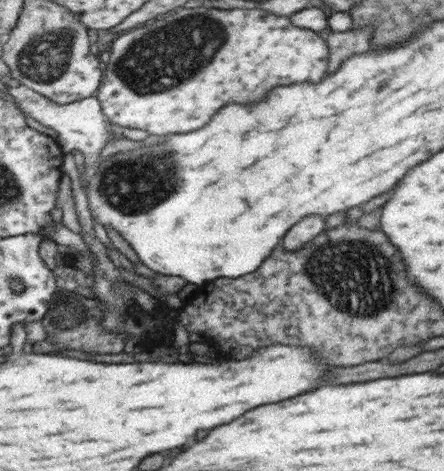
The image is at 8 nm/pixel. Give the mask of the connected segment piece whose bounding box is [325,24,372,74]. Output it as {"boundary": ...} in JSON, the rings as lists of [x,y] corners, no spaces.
{"boundary":[[[372,24],[360,29],[329,32],[325,42],[329,48],[327,74],[332,74],[332,72],[336,72],[336,70],[340,68],[340,64],[342,64],[346,58],[350,58],[354,56],[354,54],[364,54],[364,52],[370,50]]]}

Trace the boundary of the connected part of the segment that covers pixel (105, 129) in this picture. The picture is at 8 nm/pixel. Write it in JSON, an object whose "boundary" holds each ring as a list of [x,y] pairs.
{"boundary":[[[19,84],[16,88],[7,87],[7,89],[8,94],[14,97],[16,103],[20,104],[20,111],[24,112],[24,115],[28,114],[40,124],[58,132],[57,138],[60,139],[60,144],[63,144],[64,152],[70,153],[72,150],[80,150],[82,152],[86,170],[84,183],[87,183],[92,176],[97,176],[99,154],[102,152],[102,148],[112,138],[116,138],[116,133],[121,134],[121,130],[115,129],[116,126],[110,129],[107,115],[103,112],[102,105],[96,97],[88,97],[70,104],[58,104],[24,85]]]}

